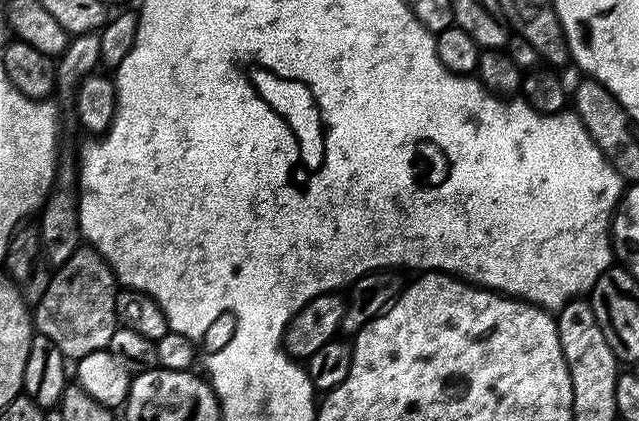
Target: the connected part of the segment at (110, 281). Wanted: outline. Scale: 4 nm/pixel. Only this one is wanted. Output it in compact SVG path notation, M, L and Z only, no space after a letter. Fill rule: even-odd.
M82 245L75 253L71 253L71 257L67 257L65 267L69 269L78 267L81 270L81 287L85 290L86 301L93 307L83 309L64 307L61 304L61 291L57 288L57 283L50 281L47 285L47 293L43 293L41 300L35 304L35 327L40 334L51 337L51 341L59 345L66 360L76 361L87 357L87 353L104 351L108 348L111 333L115 333L119 325L117 309L113 306L117 302L119 284L108 261L96 249L88 245ZM105 302L109 302L109 307L97 307Z

